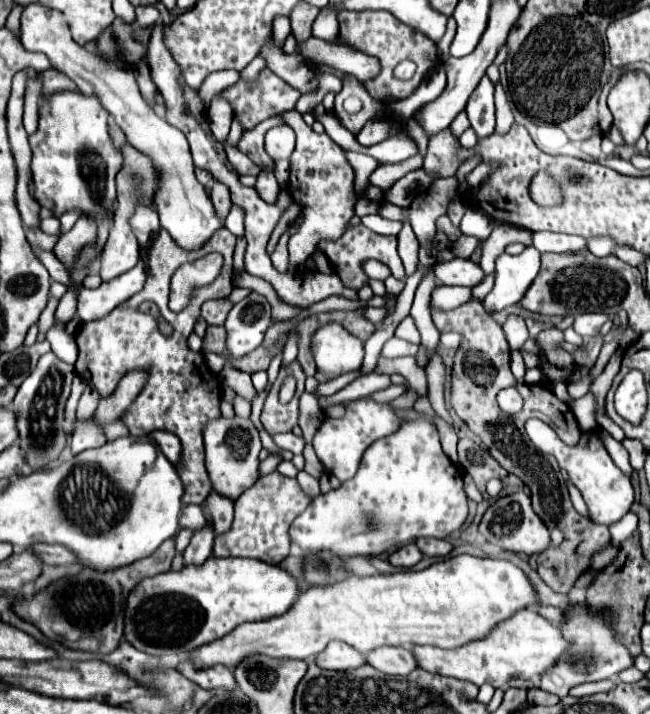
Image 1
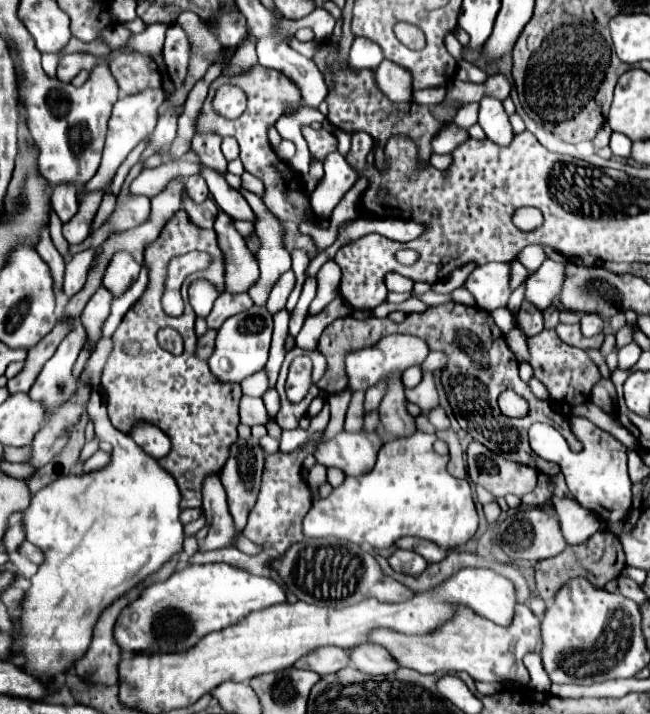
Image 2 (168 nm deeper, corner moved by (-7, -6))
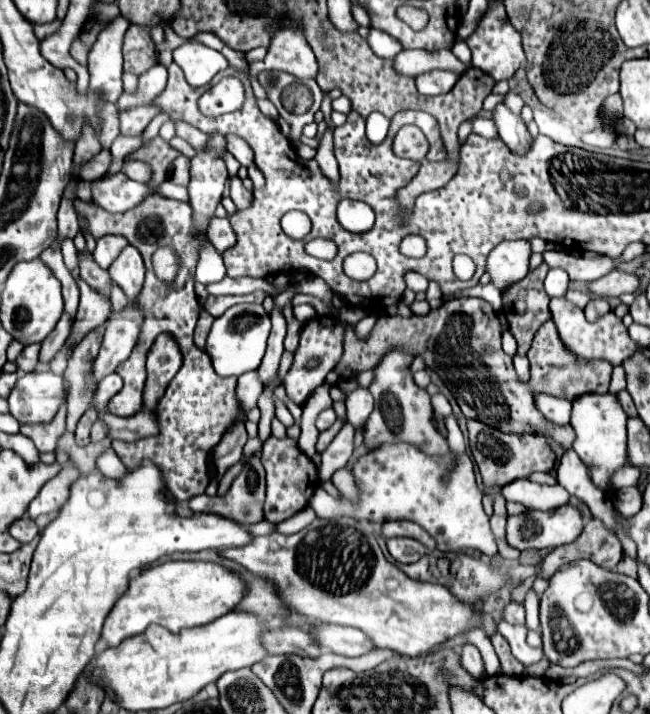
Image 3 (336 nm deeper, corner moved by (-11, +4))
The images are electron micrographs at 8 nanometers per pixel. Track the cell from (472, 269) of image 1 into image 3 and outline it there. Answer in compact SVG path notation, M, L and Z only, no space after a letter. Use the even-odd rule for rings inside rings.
M527 239L503 241L499 243L487 259L487 271L491 273L491 283L503 291L509 283L523 279L529 271L531 243Z

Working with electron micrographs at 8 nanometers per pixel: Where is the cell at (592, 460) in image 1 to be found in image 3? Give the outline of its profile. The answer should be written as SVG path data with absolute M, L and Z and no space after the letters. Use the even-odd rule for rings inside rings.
M589 393L589 395L581 395L573 401L573 411L571 411L571 427L575 431L573 449L583 459L583 463L589 467L591 481L607 493L613 491L609 485L611 475L617 469L625 467L625 457L627 457L625 423L627 423L627 415L615 393L601 393L601 395Z

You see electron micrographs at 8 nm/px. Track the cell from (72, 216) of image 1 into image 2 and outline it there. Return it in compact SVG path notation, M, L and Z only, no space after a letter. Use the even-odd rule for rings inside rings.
M145 89L145 91L139 91L135 95L129 95L125 99L119 99L113 107L113 115L109 119L109 131L107 131L107 143L105 143L105 151L103 151L103 163L99 167L99 171L95 173L95 179L91 179L85 187L85 191L77 197L77 201L81 203L83 197L91 191L101 191L105 189L117 167L125 161L125 157L135 149L135 145L143 139L143 135L151 135L153 129L155 129L155 123L157 123L157 109L161 107L163 103L163 89Z

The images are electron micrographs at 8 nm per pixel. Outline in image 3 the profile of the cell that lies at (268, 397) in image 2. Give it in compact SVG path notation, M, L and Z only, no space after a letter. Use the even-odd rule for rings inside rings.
M275 401L275 417L285 425L285 427L291 427L295 423L295 419L291 417L291 413L287 411L287 407L283 405L283 401Z

